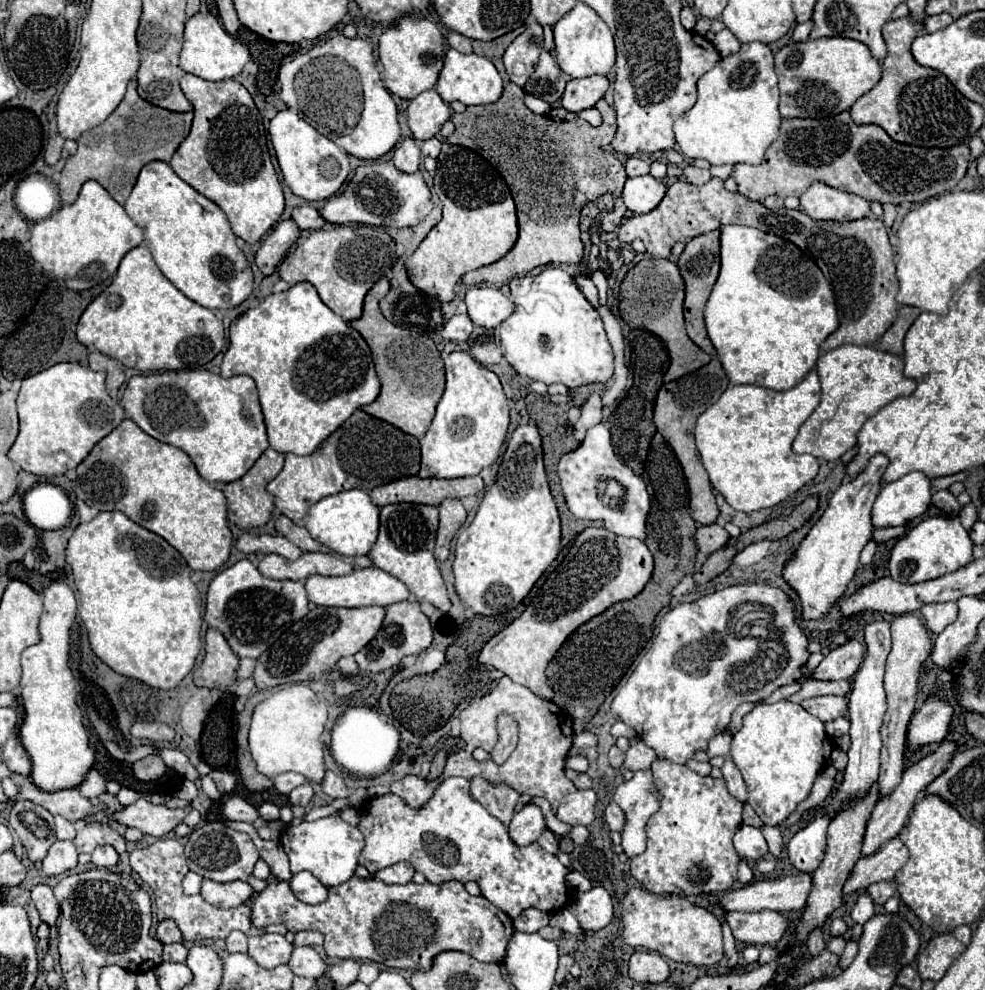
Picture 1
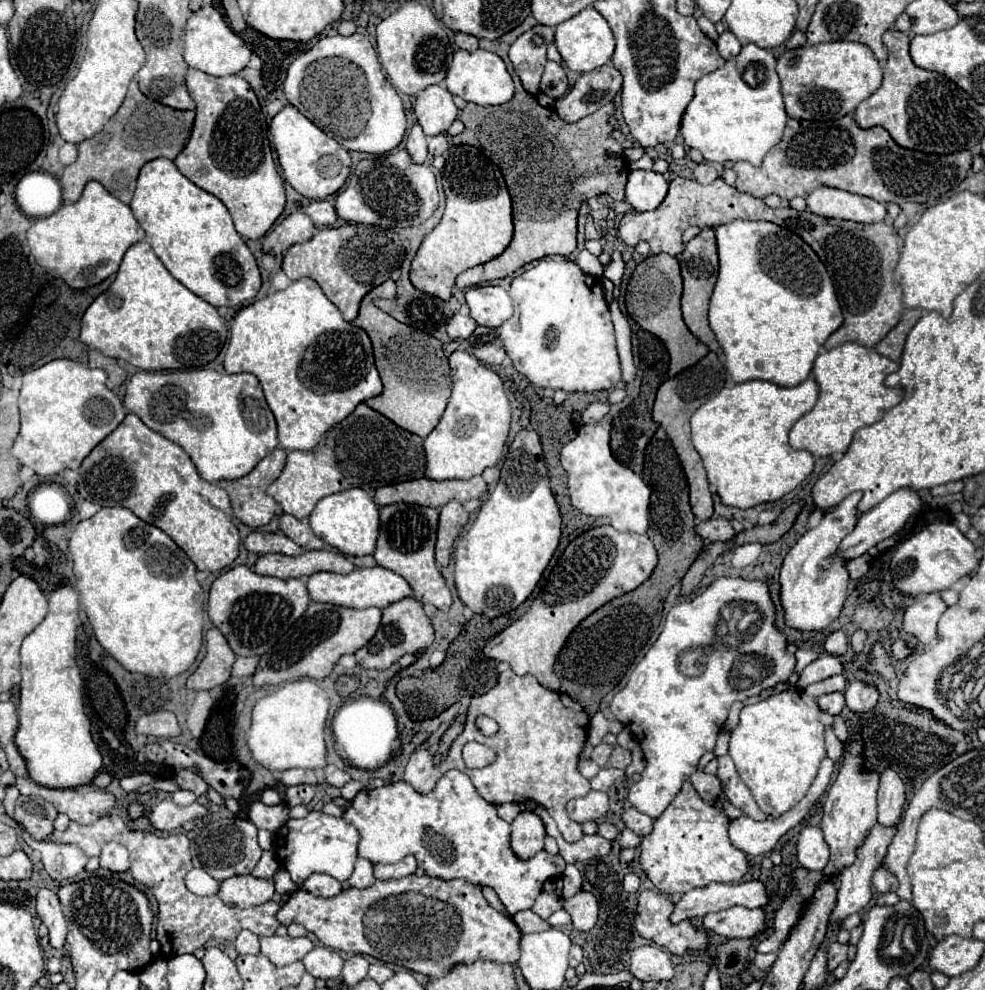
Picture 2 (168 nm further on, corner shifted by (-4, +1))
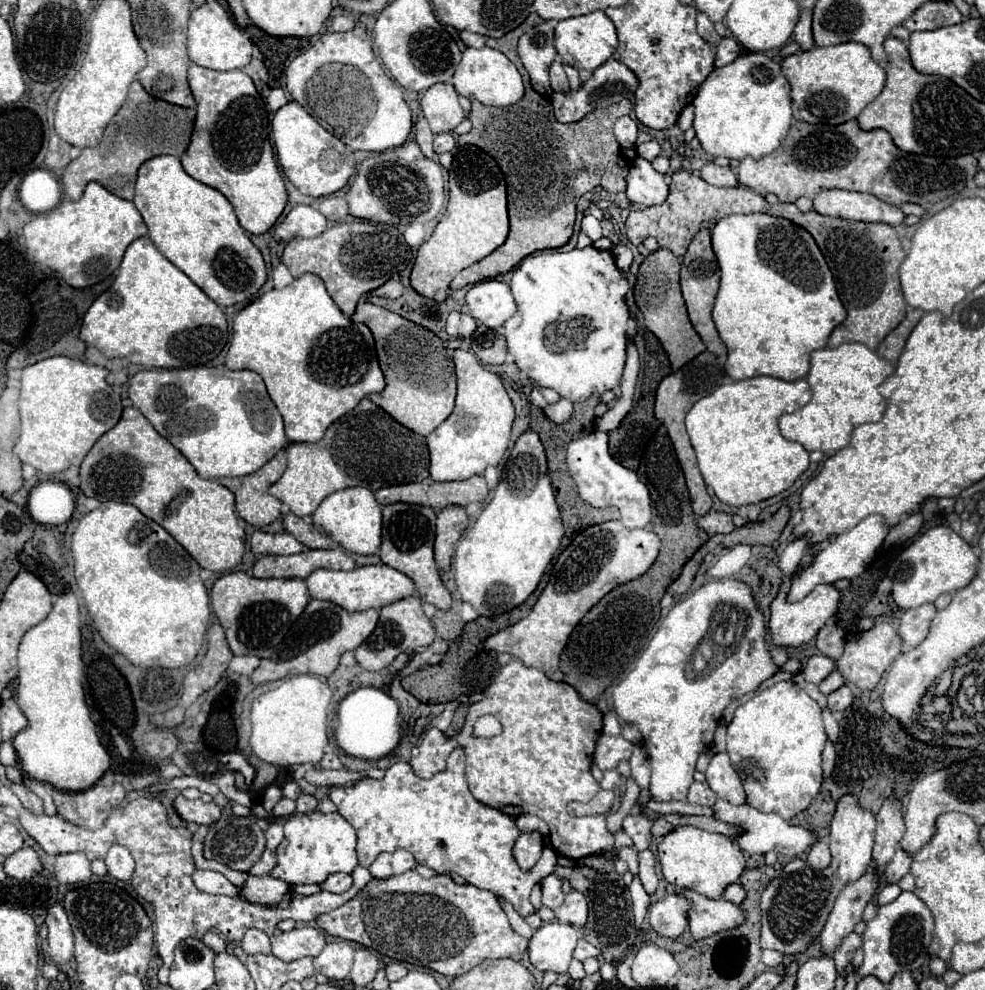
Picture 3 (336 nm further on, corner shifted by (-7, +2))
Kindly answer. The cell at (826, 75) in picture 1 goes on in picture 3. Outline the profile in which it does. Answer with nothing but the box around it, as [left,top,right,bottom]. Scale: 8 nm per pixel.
[782,43,884,125]

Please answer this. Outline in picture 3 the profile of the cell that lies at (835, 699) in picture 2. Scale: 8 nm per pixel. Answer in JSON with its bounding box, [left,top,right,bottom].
[828,685,852,711]

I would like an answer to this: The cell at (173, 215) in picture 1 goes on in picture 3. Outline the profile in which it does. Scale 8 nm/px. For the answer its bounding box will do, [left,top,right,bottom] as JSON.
[134,155,266,307]

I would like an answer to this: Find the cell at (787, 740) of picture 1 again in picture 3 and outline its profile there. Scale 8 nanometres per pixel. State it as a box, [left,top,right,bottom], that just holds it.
[726,678,826,819]

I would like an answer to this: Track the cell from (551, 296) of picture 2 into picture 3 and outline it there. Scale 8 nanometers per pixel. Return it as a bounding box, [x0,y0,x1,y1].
[504,247,636,403]

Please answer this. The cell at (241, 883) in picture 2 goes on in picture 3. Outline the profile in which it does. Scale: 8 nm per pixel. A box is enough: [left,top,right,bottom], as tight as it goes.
[238,875,288,905]

